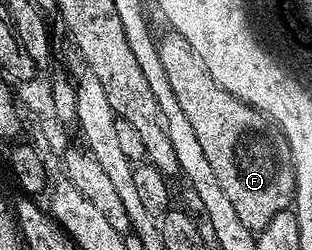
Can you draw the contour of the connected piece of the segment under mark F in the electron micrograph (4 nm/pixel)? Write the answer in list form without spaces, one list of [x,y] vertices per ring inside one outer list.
[[[171,30],[165,32],[164,37],[159,37],[158,47],[166,78],[170,78],[170,90],[174,90],[174,98],[178,98],[186,118],[190,118],[190,123],[194,125],[198,142],[222,190],[226,190],[230,203],[234,205],[238,218],[242,218],[242,223],[253,230],[266,227],[276,214],[293,207],[296,171],[291,155],[260,156],[260,144],[264,148],[272,148],[276,144],[276,136],[278,140],[277,129],[268,117],[218,86],[210,70],[206,70],[206,62],[202,62],[194,46],[190,46],[182,34]]]

